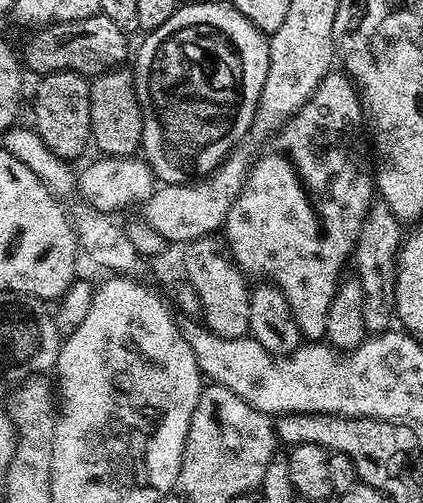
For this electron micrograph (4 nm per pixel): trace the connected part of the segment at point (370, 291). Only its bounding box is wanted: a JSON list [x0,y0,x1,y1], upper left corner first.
[352,201,402,334]

